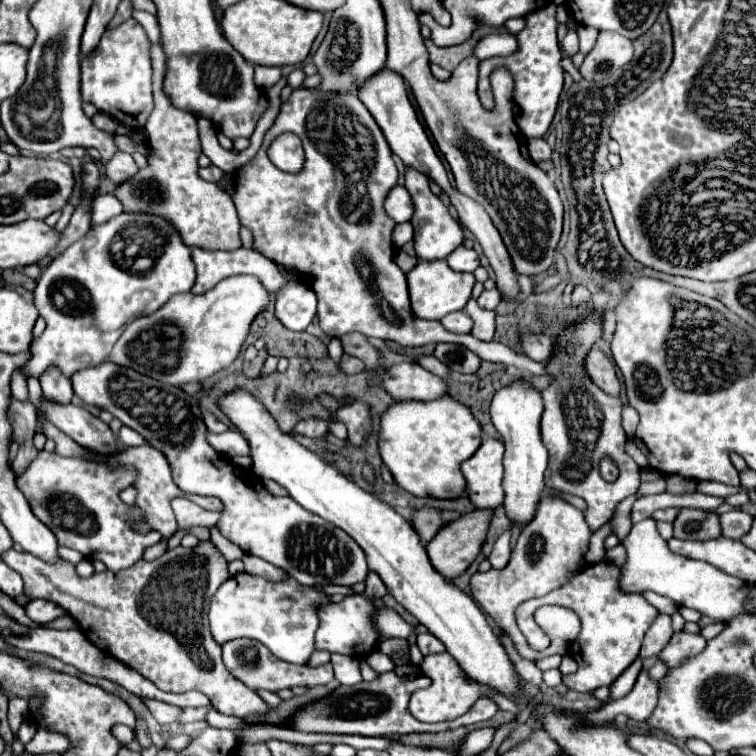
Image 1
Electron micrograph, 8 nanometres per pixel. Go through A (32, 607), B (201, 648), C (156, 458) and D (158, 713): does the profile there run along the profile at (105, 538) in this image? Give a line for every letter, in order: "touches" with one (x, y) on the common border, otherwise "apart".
A: apart
B: touches (124, 568)
C: touches (145, 522)
D: apart

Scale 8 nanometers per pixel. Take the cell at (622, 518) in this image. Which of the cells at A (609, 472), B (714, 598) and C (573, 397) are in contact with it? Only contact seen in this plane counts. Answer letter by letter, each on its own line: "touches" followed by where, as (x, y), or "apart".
A: apart
B: touches (628, 534)
C: touches (617, 505)

